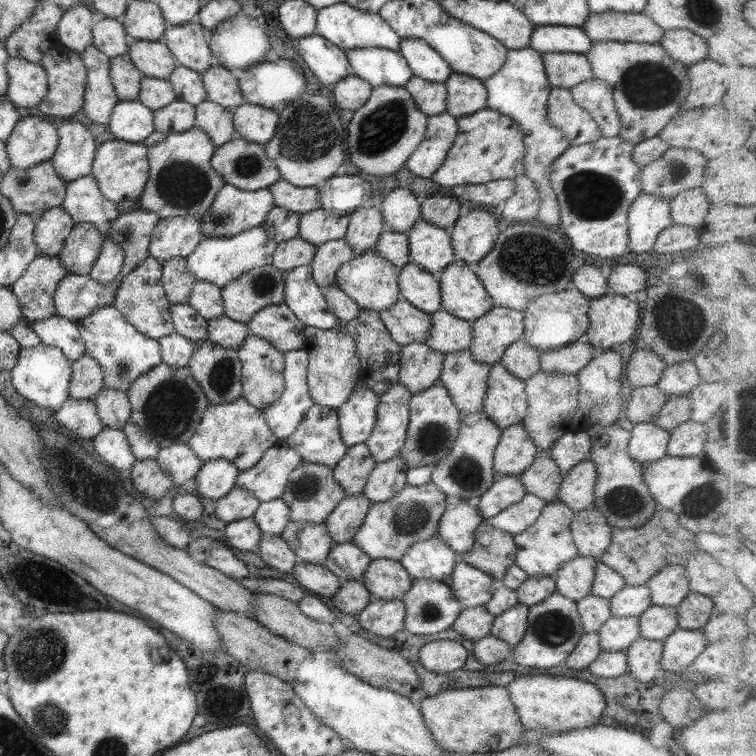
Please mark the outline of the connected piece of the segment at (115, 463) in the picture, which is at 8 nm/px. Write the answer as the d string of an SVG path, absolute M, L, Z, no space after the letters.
M103 428L92 438L95 454L113 470L128 470L136 461L122 429Z

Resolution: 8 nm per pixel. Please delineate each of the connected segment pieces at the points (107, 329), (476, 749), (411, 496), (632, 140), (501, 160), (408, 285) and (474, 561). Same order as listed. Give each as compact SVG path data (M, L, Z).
M113 306L99 308L74 323L84 340L84 354L98 362L102 370L102 384L106 388L124 392L134 380L162 362L159 343L127 324Z
M483 686L447 690L435 696L426 696L418 705L425 728L436 740L438 747L449 752L490 753L501 752L519 743L523 726L509 700L505 687Z
M431 482L421 486L406 484L393 498L385 502L371 503L352 543L370 560L385 558L398 561L412 544L436 535L447 499L447 496Z
M597 42L584 55L594 78L612 87L613 104L620 120L617 137L624 142L636 145L657 136L684 104L689 90L686 67L673 60L658 43Z
M481 109L456 119L458 131L445 157L445 164L430 179L447 188L481 185L500 179L523 179L522 160L526 151L519 123L491 109Z
M409 259L398 275L399 297L431 316L440 311L440 286L438 281Z
M483 521L475 529L472 547L458 559L478 568L497 584L505 576L507 567L514 564L515 551L512 535Z

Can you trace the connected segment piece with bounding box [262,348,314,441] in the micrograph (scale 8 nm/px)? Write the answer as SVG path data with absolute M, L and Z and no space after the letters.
M302 348L284 352L282 395L262 411L278 441L284 441L297 428L305 411L314 405L306 383L307 367L308 354Z

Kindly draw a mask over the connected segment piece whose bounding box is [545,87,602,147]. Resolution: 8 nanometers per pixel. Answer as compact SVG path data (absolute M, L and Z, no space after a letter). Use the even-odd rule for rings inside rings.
M552 87L545 110L546 120L564 134L569 147L593 142L602 136L596 122L573 102L568 89Z

